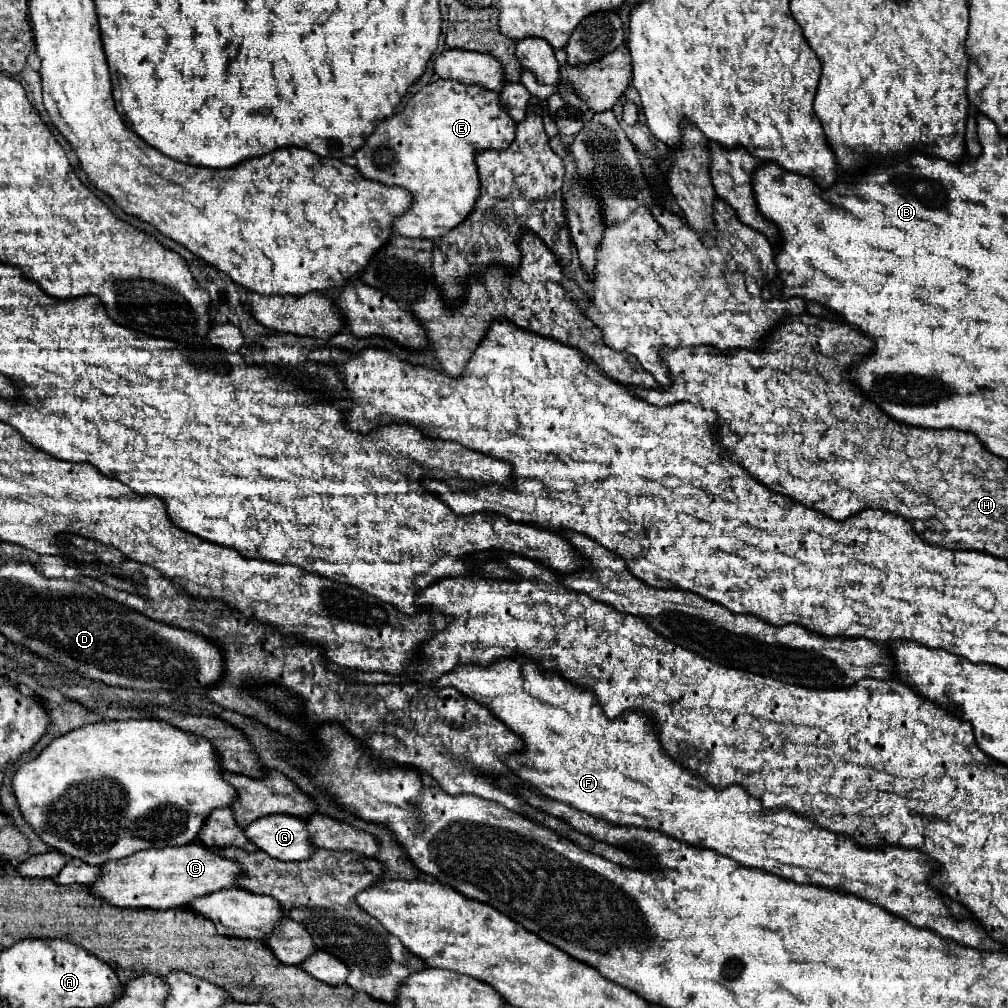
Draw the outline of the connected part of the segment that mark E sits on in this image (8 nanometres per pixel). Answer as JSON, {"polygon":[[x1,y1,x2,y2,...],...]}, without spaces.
{"polygon":[[436,79,434,83,422,87,404,107,392,117,379,123,375,132,378,133,378,143,366,143,360,151,356,151,358,165,356,169,380,183,396,183,412,193,412,205,402,215,398,215,392,223,392,231,402,237,418,237,418,239,438,239,452,227,456,227,468,211,472,211,474,201,480,193,478,173,474,155,480,149,504,149,508,141,514,137,516,123,502,111,500,99,496,91,488,91,478,85,462,85,452,79]]}

